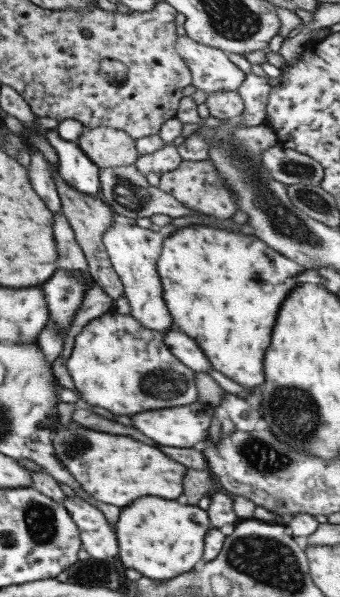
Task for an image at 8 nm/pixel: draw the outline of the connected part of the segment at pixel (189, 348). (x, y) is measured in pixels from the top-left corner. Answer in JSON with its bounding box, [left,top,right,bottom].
[162,329,211,373]

